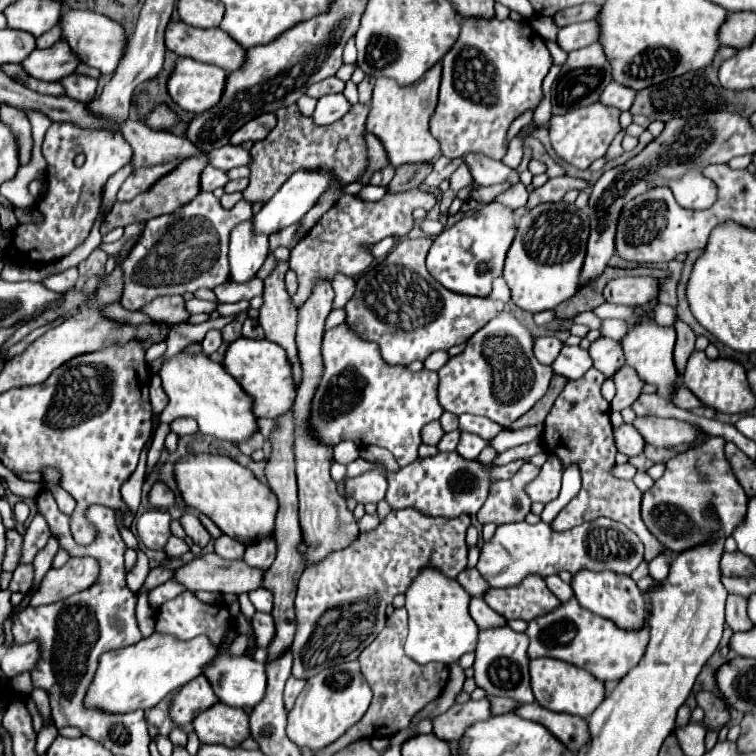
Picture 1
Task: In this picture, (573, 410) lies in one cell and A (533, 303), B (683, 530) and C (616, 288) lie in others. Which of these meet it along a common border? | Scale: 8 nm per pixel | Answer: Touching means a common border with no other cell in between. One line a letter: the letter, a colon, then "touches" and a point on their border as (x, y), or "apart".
A: apart
B: touches (645, 525)
C: apart

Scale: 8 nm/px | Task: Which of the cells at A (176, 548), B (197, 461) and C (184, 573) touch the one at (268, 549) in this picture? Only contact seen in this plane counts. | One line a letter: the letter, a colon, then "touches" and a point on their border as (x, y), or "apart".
A: apart
B: touches (260, 540)
C: touches (252, 566)

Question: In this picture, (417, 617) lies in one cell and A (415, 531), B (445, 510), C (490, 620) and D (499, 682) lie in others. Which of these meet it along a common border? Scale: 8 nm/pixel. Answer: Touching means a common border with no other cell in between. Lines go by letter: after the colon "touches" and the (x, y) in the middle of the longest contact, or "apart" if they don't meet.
A: touches (432, 569)
B: apart
C: touches (470, 614)
D: touches (476, 640)

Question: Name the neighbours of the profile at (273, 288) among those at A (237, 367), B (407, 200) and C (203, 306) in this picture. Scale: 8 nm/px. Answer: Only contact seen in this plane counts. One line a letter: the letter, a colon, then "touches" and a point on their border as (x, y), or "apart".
A: touches (287, 358)
B: touches (292, 303)
C: apart

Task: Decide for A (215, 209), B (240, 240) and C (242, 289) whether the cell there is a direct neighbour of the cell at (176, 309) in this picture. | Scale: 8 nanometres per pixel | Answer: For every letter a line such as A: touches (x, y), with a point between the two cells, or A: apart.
A: touches (158, 296)
B: apart
C: apart

